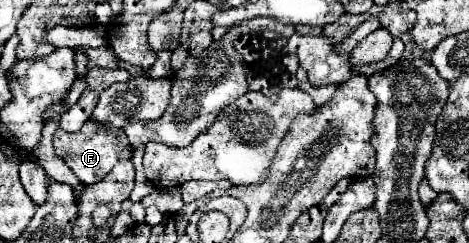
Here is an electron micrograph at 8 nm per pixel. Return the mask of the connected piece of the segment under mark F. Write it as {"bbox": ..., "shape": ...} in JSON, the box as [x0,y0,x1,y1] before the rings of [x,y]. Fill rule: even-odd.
{"bbox":[53,119,131,183],"shape":[[[89,119],[77,133],[67,133],[59,129],[53,137],[53,147],[55,147],[57,157],[65,161],[65,165],[77,175],[81,183],[97,183],[113,169],[117,161],[131,159],[131,145],[125,133],[117,127],[93,123],[93,119]]]}

